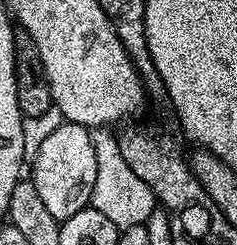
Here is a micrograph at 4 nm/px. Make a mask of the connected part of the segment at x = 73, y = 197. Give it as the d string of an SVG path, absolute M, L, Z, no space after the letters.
M61 124L35 147L34 162L28 165L28 177L34 182L36 195L40 195L44 207L60 223L91 204L99 162L94 154L91 130L84 125Z

